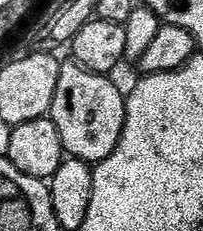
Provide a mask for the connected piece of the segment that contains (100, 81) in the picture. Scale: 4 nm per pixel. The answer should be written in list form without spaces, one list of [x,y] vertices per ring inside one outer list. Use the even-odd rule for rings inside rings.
[[[75,61],[61,62],[50,118],[58,129],[58,137],[62,137],[65,152],[71,158],[95,165],[114,153],[122,137],[128,104],[125,92],[120,92],[112,81],[109,76],[88,71]]]

